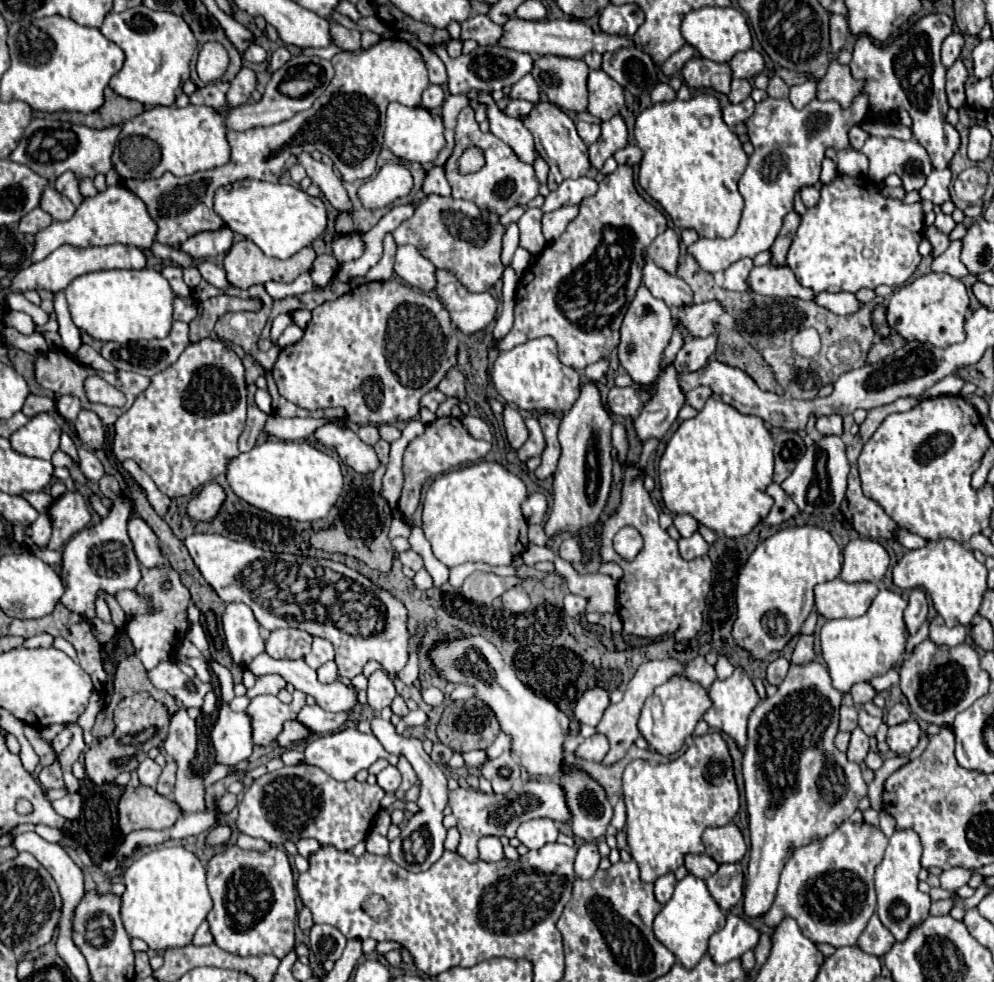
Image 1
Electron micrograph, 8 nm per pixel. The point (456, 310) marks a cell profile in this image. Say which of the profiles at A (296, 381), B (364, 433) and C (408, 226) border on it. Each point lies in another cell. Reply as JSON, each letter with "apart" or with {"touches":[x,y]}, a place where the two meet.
{"A":{"touches":[447,311]},"B":"apart","C":{"touches":[460,281]}}

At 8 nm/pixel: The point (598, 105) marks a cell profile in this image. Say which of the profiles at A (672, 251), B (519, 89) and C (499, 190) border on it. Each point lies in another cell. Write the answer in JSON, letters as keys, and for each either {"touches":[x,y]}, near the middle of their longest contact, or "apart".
{"A":"apart","B":"apart","C":"apart"}

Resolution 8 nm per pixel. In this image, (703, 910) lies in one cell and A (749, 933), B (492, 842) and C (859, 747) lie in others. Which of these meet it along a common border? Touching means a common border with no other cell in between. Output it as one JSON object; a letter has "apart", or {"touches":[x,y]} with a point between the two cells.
{"A":{"touches":[715,932]},"B":"apart","C":"apart"}

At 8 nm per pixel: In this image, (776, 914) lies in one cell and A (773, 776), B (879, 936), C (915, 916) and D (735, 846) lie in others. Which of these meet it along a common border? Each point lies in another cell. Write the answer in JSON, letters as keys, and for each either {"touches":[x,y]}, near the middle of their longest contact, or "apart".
{"A":{"touches":[791,855]},"B":{"touches":[864,929]},"C":{"touches":[883,855]},"D":"apart"}

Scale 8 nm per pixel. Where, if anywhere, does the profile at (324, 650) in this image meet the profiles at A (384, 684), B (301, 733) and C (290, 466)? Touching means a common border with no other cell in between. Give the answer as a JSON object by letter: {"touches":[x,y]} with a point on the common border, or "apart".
{"A":"apart","B":"apart","C":"apart"}

